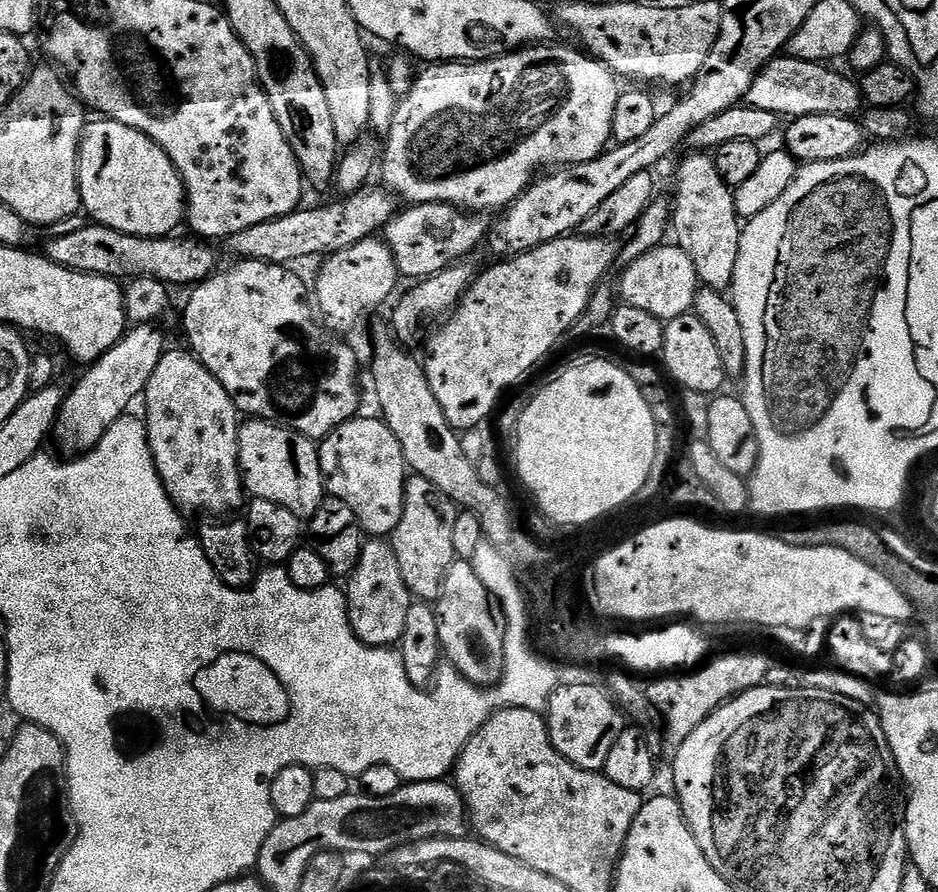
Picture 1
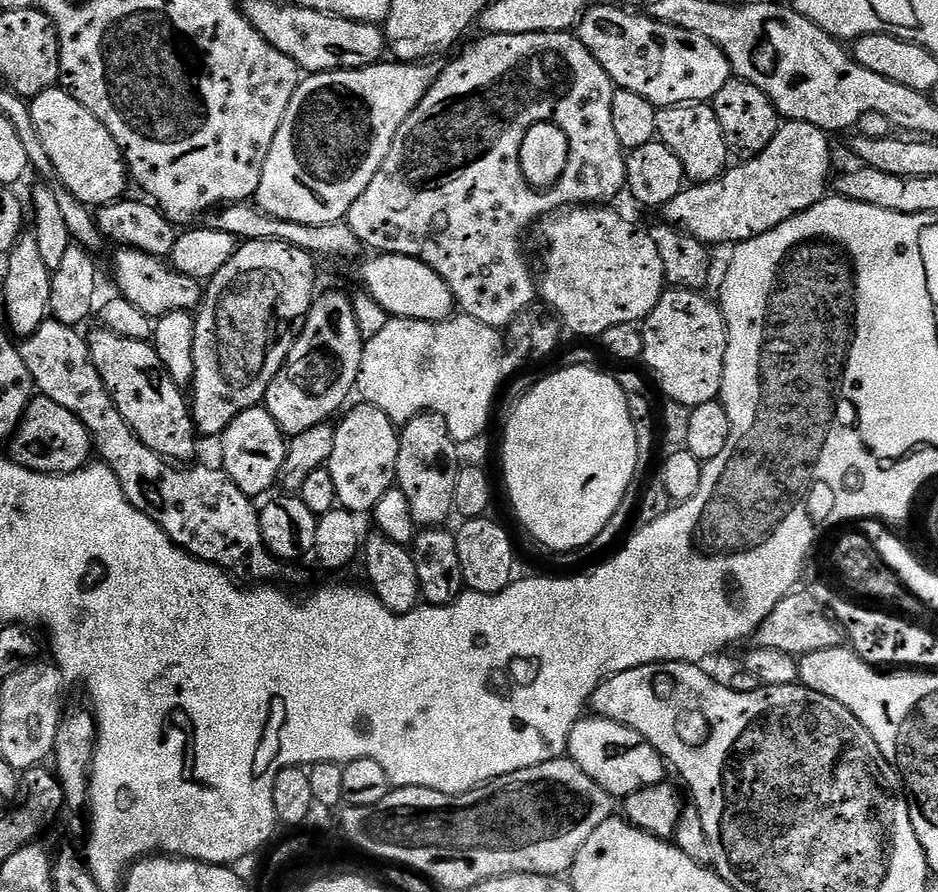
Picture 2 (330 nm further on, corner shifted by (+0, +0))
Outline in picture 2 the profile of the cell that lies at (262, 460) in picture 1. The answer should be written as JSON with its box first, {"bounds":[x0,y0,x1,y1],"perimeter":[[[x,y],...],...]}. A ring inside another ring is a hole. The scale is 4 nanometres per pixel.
{"bounds":[222,406,288,498],"perimeter":[[[257,406],[246,410],[242,414],[238,414],[238,418],[234,418],[234,422],[230,422],[230,426],[222,434],[222,441],[223,440],[224,464],[222,463],[222,468],[238,486],[238,490],[242,490],[247,496],[253,498],[260,498],[268,494],[263,494],[263,492],[270,491],[272,484],[274,488],[274,485],[279,481],[282,462],[288,453],[286,437],[284,433],[281,432],[280,427],[274,422],[272,415],[268,413],[268,409],[263,406]]]}

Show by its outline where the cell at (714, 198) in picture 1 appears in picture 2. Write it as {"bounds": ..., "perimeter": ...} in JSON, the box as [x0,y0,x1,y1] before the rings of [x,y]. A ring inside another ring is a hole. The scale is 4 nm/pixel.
{"bounds":[656,103,730,184],"perimeter":[[[711,103],[699,104],[675,104],[672,108],[661,108],[657,111],[658,126],[656,135],[665,144],[674,150],[678,156],[678,162],[682,164],[682,170],[689,181],[705,184],[711,180],[717,180],[729,167],[730,157],[726,150],[726,138],[722,138],[722,126],[718,122],[718,114],[714,114]]]}

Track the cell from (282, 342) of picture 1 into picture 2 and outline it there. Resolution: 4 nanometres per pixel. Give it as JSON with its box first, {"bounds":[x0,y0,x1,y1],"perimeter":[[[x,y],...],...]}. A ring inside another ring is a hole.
{"bounds":[112,246,204,318],"perimeter":[[[120,246],[115,250],[117,252],[112,260],[112,276],[116,279],[117,290],[120,291],[117,293],[126,302],[138,306],[142,314],[159,318],[171,312],[192,312],[199,309],[200,301],[204,298],[201,281],[176,271],[163,259],[140,249]]]}

